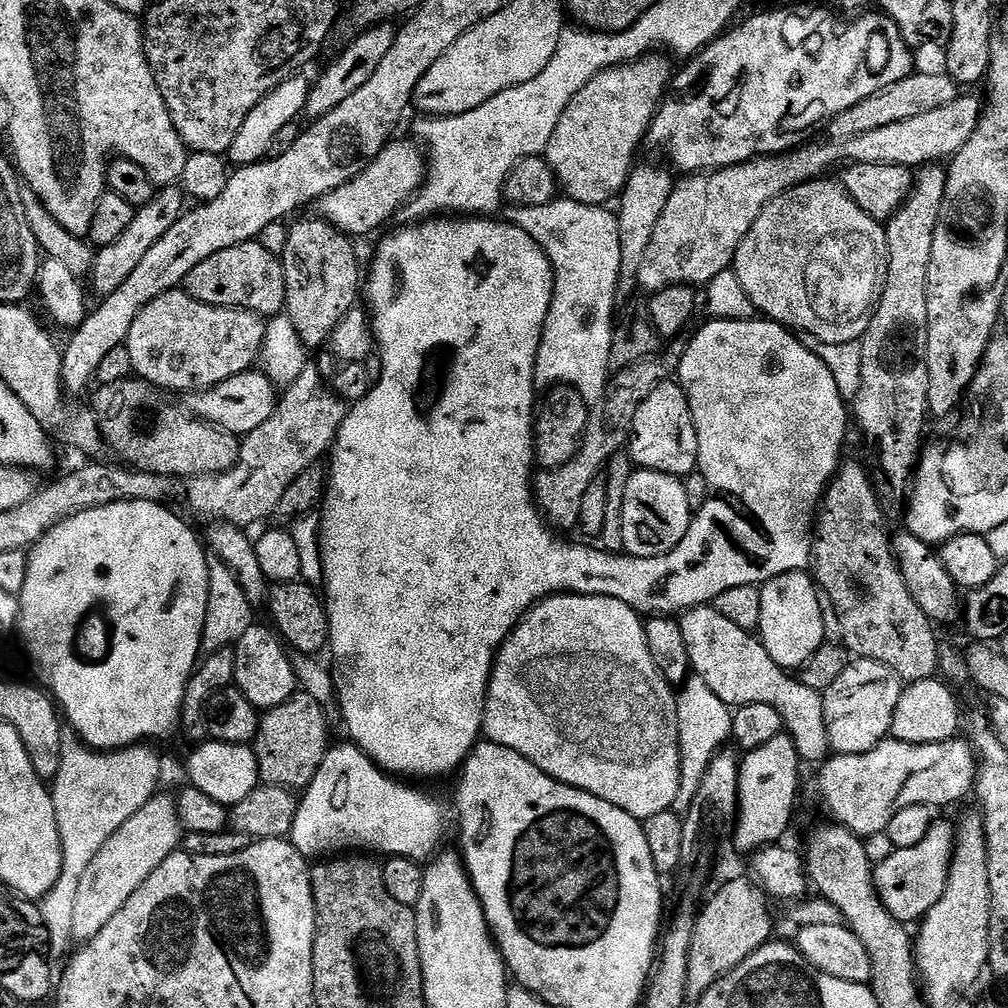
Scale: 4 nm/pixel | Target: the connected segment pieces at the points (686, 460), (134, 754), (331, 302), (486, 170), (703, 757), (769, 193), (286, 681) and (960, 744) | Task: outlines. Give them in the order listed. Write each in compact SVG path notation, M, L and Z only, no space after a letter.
M662 382L652 391L650 398L638 406L626 452L637 469L645 468L681 478L697 471L700 462L698 430L694 426L690 402L679 383Z
M65 730L62 734L62 766L58 766L58 774L50 784L62 842L62 874L39 905L53 949L64 948L72 940L74 898L82 883L82 874L86 874L86 866L90 866L94 854L106 846L106 838L112 837L157 795L159 788L156 787L163 772L159 754L147 743L116 748L113 752L98 752L82 743L75 732Z
M319 218L300 220L288 229L286 250L282 257L286 278L284 306L290 322L294 322L294 330L298 330L298 338L302 338L305 348L309 350L323 349L328 339L334 334L334 326L338 326L338 322L346 318L350 309L357 307L356 295L359 297L362 292L362 264L360 268L352 244L353 241L344 233L339 232L333 224L327 224Z
M583 26L565 27L560 36L558 50L554 50L554 58L530 82L522 82L517 88L502 90L490 102L457 116L438 116L420 118L416 124L415 139L426 149L426 179L420 191L408 201L406 213L408 220L420 222L437 214L471 214L484 216L496 214L502 205L502 193L508 172L522 158L530 158L547 153L550 134L554 134L554 126L558 126L558 118L562 118L562 110L570 106L570 98L590 82L602 70L612 68L616 64L629 64L634 56L628 45L628 32L594 32Z
M689 675L678 692L676 701L678 710L678 738L680 739L680 781L678 782L678 798L675 811L684 814L696 803L696 795L702 786L702 778L706 778L706 770L710 770L710 762L725 747L724 743L732 740L732 713L729 708L702 678Z
M957 95L954 102L948 103L946 106L938 106L938 110L929 110L926 114L918 114L914 118L906 118L903 122L893 122L891 126L882 126L879 130L870 130L866 134L858 134L854 138L846 138L845 140L825 139L825 144L808 144L797 147L795 150L789 151L787 154L777 154L775 156L762 156L755 160L747 160L744 164L735 164L729 168L718 168L715 172L701 172L699 174L688 174L683 177L684 180L673 187L670 194L670 202L666 202L666 210L662 210L662 218L658 218L658 226L654 226L654 238L650 238L650 246L646 246L646 254L642 257L642 266L638 270L636 279L641 289L645 288L648 294L661 292L663 288L669 288L675 284L691 284L693 286L707 286L711 284L713 278L718 274L729 271L733 267L736 259L736 250L740 243L746 238L746 234L750 234L750 230L754 226L754 222L758 222L758 214L762 214L762 210L774 198L778 198L782 193L788 192L792 188L804 184L808 180L821 179L831 168L839 169L841 166L850 164L861 164L862 162L870 162L870 166L906 166L913 170L919 170L925 164L940 164L941 162L951 161L952 157L958 154L958 150L962 150L962 146L966 146L966 142L970 142L970 136L974 134L982 117L982 100L976 96Z
M260 622L251 624L246 634L242 634L242 638L238 638L238 642L234 645L235 687L240 688L242 694L250 698L254 707L261 710L282 706L282 702L289 700L298 691L289 649L283 639L267 623L265 624L260 624Z
M889 738L866 754L833 755L825 760L819 769L820 796L835 823L867 838L887 833L890 818L906 806L939 810L958 803L975 789L977 767L972 745L964 738L937 744L907 744Z

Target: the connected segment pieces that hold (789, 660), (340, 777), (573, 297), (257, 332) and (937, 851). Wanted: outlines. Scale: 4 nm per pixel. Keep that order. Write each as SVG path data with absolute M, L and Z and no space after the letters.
M807 571L787 572L760 588L762 618L758 639L764 649L785 670L799 670L826 643L822 609L818 606L818 585Z
M351 742L329 747L318 774L314 774L299 797L290 843L305 858L363 850L368 854L381 852L384 858L401 856L417 862L431 861L444 836L444 808L408 784L411 783L386 774Z
M572 204L568 208L518 208L509 207L507 219L516 224L550 258L552 273L554 274L554 290L550 310L546 314L546 322L542 330L542 338L536 355L536 378L541 385L555 386L568 384L589 405L594 405L604 399L604 392L608 388L610 379L610 342L612 341L612 311L616 308L618 297L616 287L620 285L620 266L622 260L622 246L618 238L618 222L616 212L599 204Z
M177 290L154 298L142 309L138 318L134 318L134 326L130 326L126 346L130 350L132 371L139 379L147 380L149 384L169 393L191 394L218 386L218 382L226 382L226 378L234 378L234 374L249 371L264 351L265 327L265 321L255 312L216 308L213 304L203 304L194 299L188 292Z
M937 819L918 846L897 848L885 861L875 865L876 893L882 906L906 926L917 923L942 898L950 874L950 862L956 845L956 829Z

